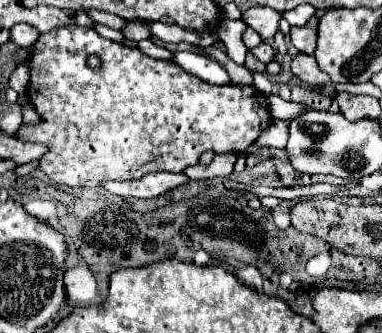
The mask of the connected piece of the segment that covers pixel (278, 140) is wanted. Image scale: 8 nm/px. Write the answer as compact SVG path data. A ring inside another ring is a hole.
M275 119L273 125L265 133L261 133L259 139L251 147L247 147L245 151L247 153L253 153L259 147L277 147L277 149L283 149L285 143L287 143L287 125L289 125L289 121Z

